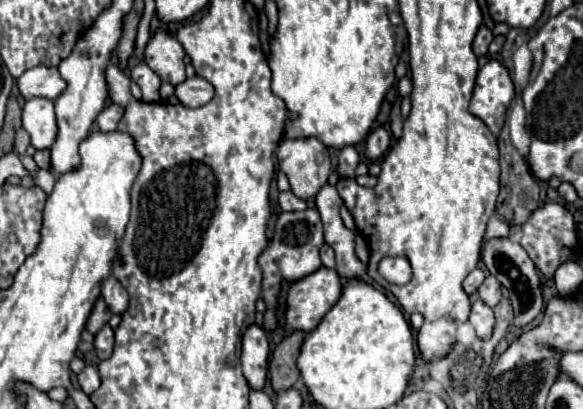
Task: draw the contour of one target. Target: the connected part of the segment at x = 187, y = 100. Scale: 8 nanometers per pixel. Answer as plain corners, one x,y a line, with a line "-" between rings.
196,75
196,77
186,79
184,83
180,83
176,87
174,95
186,107
202,107
202,105
206,105
214,97
214,87
206,79

